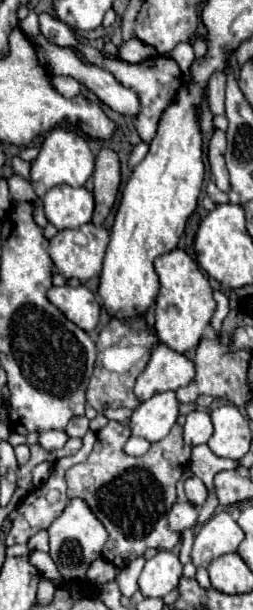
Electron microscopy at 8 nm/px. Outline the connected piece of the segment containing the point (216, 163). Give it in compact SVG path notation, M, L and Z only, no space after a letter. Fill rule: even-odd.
M215 130L213 138L211 138L211 142L209 142L207 158L209 158L211 174L213 174L213 178L215 178L217 188L223 190L223 192L229 192L229 174L227 174L227 168L225 168L223 154L225 154L225 132Z

